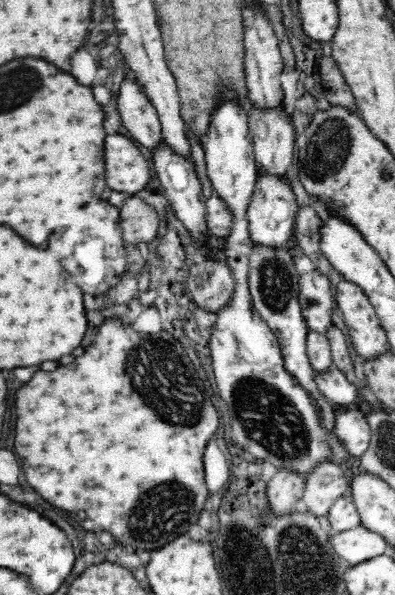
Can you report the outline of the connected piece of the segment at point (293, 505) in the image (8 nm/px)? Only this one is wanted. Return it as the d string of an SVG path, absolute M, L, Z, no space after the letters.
M284 468L277 469L266 486L266 495L273 514L285 516L303 508L302 496L305 485L305 475Z

